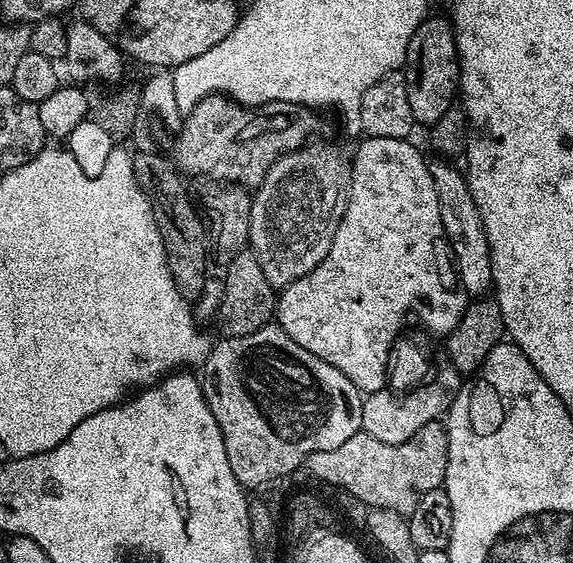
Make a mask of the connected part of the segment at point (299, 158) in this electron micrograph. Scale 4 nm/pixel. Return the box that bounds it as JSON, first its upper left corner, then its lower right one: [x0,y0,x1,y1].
[249,142,351,289]

